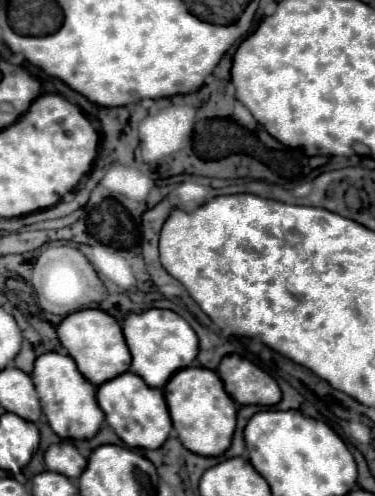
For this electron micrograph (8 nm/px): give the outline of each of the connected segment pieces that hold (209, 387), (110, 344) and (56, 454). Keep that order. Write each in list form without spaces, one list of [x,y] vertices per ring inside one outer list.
[[[202,366],[182,368],[166,382],[162,390],[172,426],[184,448],[200,456],[220,456],[230,446],[236,428],[236,402],[226,394],[224,384],[214,370]]]
[[[88,308],[66,316],[58,324],[58,338],[76,362],[82,376],[86,376],[86,380],[90,380],[96,386],[102,384],[102,380],[110,380],[110,376],[118,376],[118,372],[126,372],[130,368],[130,350],[126,346],[122,328],[104,310]]]
[[[70,442],[50,444],[44,452],[44,462],[52,472],[62,472],[72,480],[82,474],[82,468],[86,468],[86,458],[82,458],[82,454]]]

